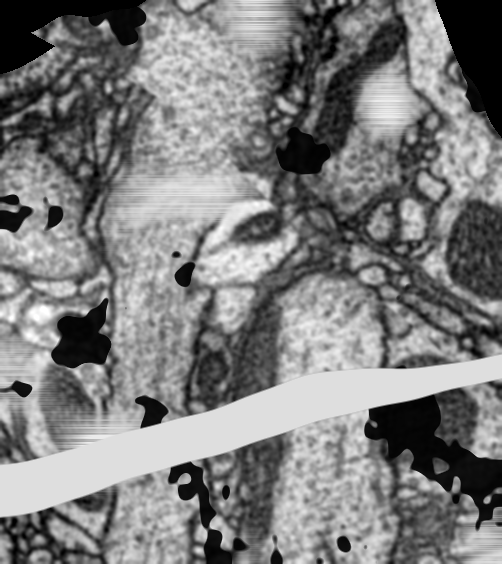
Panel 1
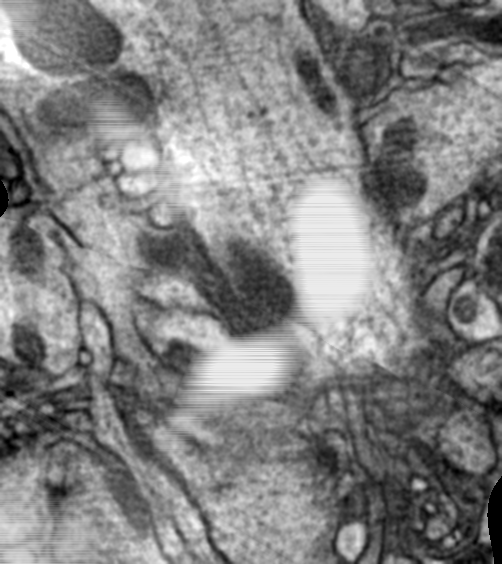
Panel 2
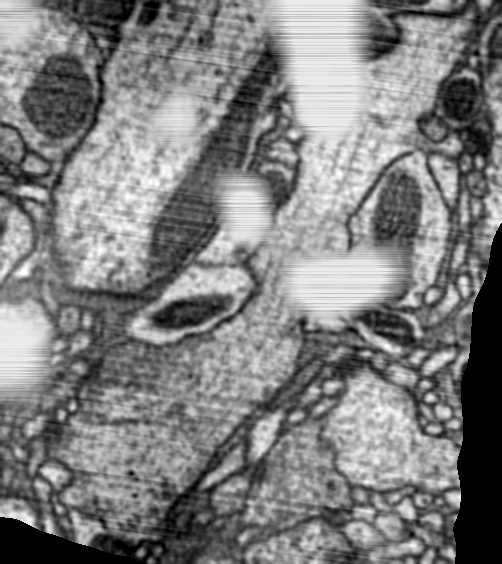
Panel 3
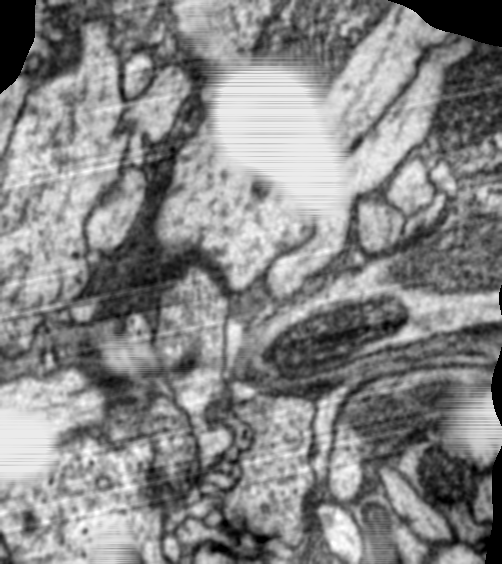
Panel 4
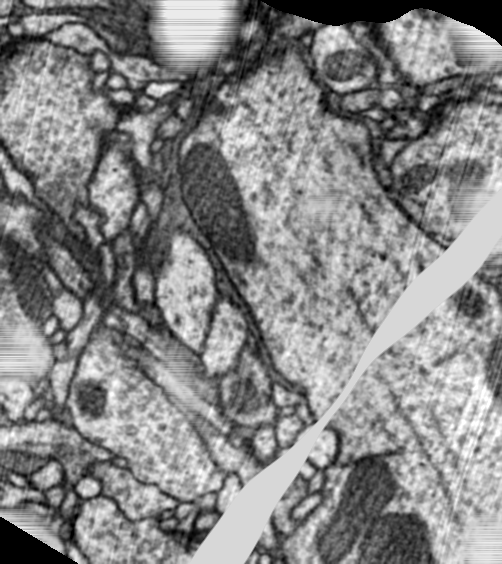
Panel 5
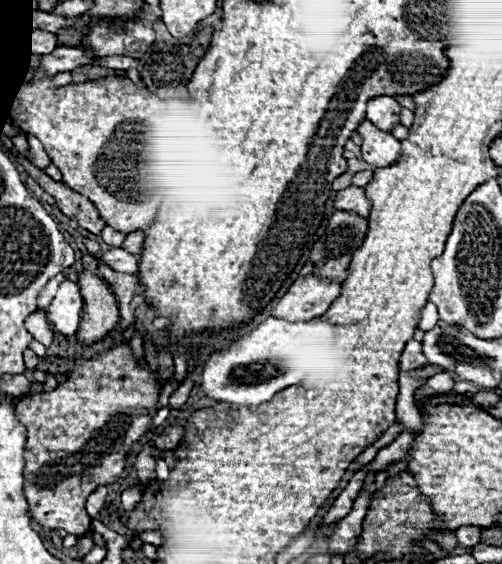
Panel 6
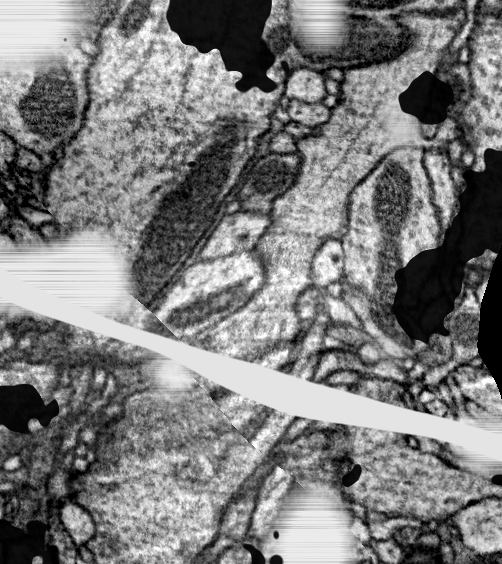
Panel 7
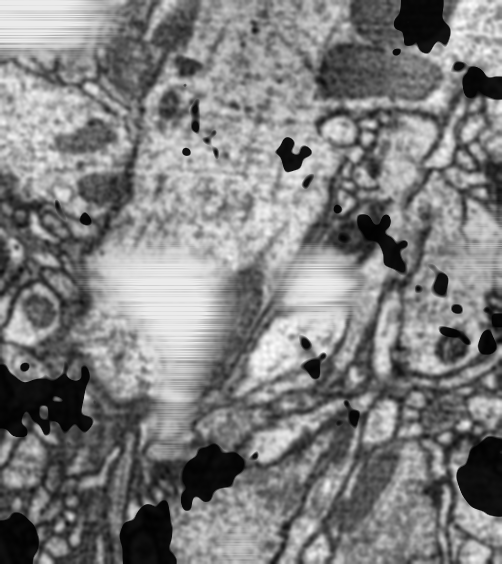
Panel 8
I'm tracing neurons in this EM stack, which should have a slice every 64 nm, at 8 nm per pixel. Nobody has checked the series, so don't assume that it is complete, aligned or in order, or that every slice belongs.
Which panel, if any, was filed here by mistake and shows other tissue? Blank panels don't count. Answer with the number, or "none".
4

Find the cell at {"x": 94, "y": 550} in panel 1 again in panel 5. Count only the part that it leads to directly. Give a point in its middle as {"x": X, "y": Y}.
{"x": 136, "y": 501}

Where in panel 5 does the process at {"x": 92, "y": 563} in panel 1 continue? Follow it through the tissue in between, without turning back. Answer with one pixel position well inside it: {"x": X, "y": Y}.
{"x": 205, "y": 521}

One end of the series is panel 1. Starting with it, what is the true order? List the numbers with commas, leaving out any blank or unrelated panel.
1, 6, 3, 7, 2, 8, 5

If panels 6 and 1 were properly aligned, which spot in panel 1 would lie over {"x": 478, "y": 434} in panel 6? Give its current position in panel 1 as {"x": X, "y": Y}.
{"x": 14, "y": 242}

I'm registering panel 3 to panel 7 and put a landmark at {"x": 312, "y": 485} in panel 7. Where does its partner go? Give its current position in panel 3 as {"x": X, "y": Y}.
{"x": 321, "y": 466}

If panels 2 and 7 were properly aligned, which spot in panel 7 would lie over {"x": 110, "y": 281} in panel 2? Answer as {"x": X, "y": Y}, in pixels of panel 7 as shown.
{"x": 311, "y": 211}

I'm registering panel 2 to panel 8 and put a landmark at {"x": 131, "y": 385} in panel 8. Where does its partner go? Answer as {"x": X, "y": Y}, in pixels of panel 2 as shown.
{"x": 352, "y": 372}

